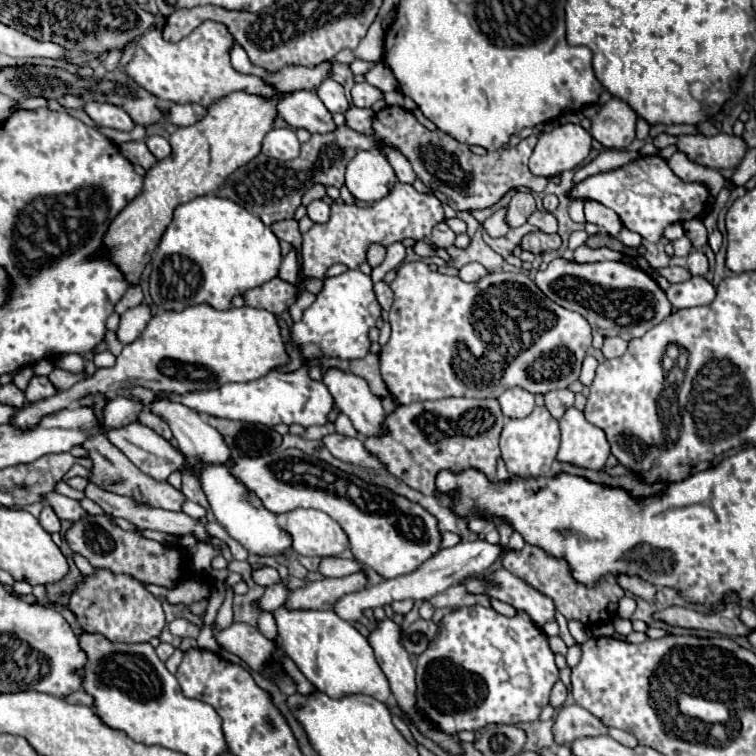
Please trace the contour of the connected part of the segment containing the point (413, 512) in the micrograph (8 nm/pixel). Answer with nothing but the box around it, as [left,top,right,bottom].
[225,449,441,579]

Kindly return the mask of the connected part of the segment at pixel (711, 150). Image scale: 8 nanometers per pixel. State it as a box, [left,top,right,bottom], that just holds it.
[653,133,747,171]

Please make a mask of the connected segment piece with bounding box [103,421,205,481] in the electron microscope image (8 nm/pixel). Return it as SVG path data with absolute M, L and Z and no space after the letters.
M133 421L129 425L123 425L123 427L117 427L117 429L111 429L111 431L105 431L103 433L119 451L125 453L125 457L135 463L143 473L151 475L153 479L159 479L159 481L167 481L167 477L175 471L179 473L191 473L195 477L201 475L201 467L205 467L205 463L195 463L195 465L189 465L187 463L187 457L179 451L179 447L173 447L171 441L163 439L159 433L155 433L151 427L139 423L139 421Z

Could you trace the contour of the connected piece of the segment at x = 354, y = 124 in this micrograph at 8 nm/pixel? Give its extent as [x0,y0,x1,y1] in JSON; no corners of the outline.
[345,105,373,133]

